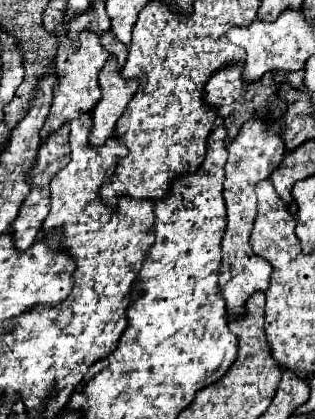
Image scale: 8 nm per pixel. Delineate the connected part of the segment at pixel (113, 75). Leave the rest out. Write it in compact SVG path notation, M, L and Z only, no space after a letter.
M111 57L99 73L99 87L101 99L93 109L91 145L103 145L103 141L113 135L117 119L137 91L137 79L125 79L117 59Z

